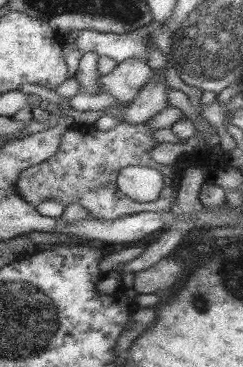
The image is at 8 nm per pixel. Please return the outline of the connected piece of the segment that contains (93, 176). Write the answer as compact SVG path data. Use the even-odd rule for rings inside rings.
M122 121L111 130L100 130L96 125L68 129L64 131L62 146L53 162L26 169L20 175L16 188L32 206L38 207L46 200L60 200L60 204L64 203L66 207L82 204L90 210L91 215L101 220L115 220L140 212L168 211L176 203L175 197L185 170L190 167L202 167L206 169L206 178L210 179L216 169L226 166L226 157L216 160L210 156L209 150L205 150L201 155L180 156L172 162L172 166L160 164L152 157L152 149L160 145L152 137L153 130L154 128L147 124L130 125ZM129 165L148 166L164 174L163 193L156 201L143 204L130 199L126 192L122 191L119 185L120 174ZM102 167L106 167L106 170L102 170Z

